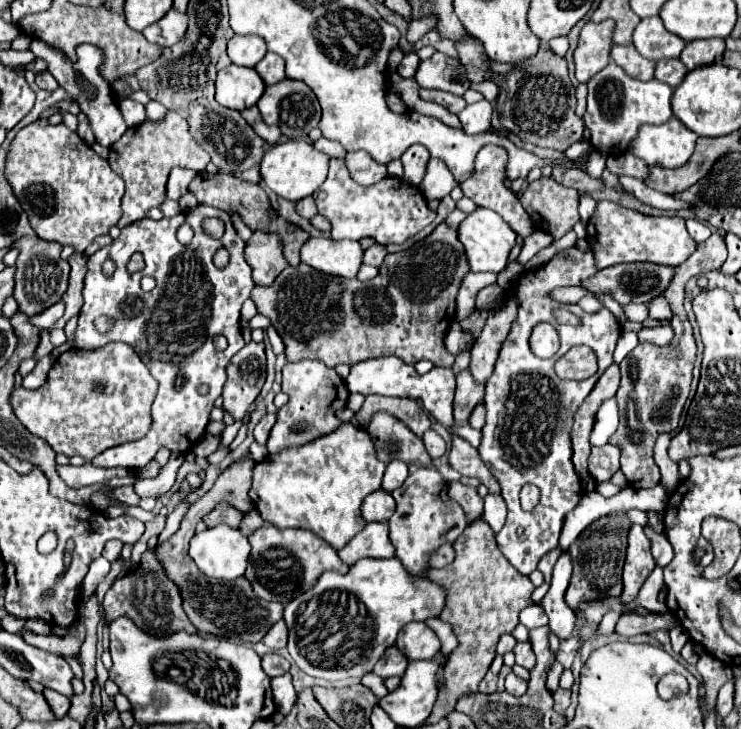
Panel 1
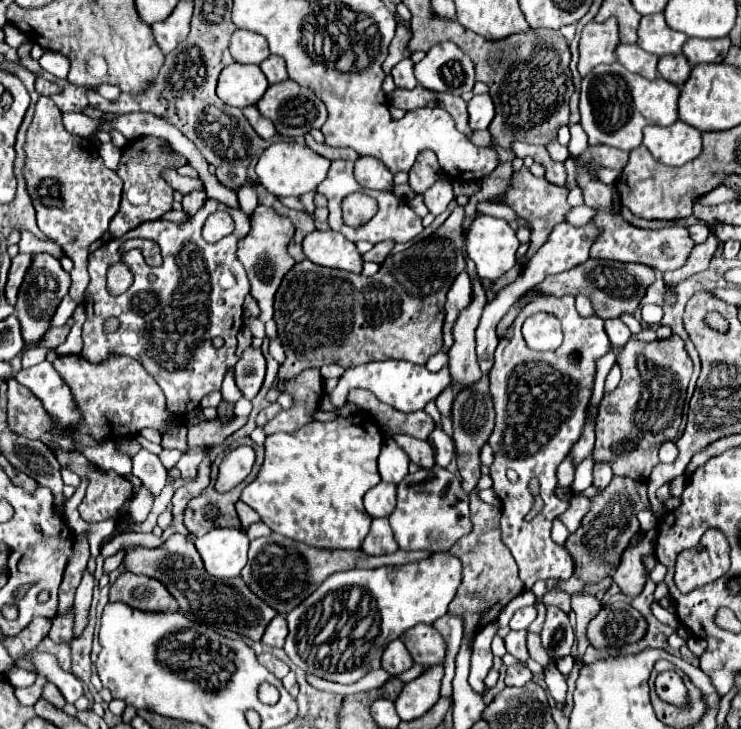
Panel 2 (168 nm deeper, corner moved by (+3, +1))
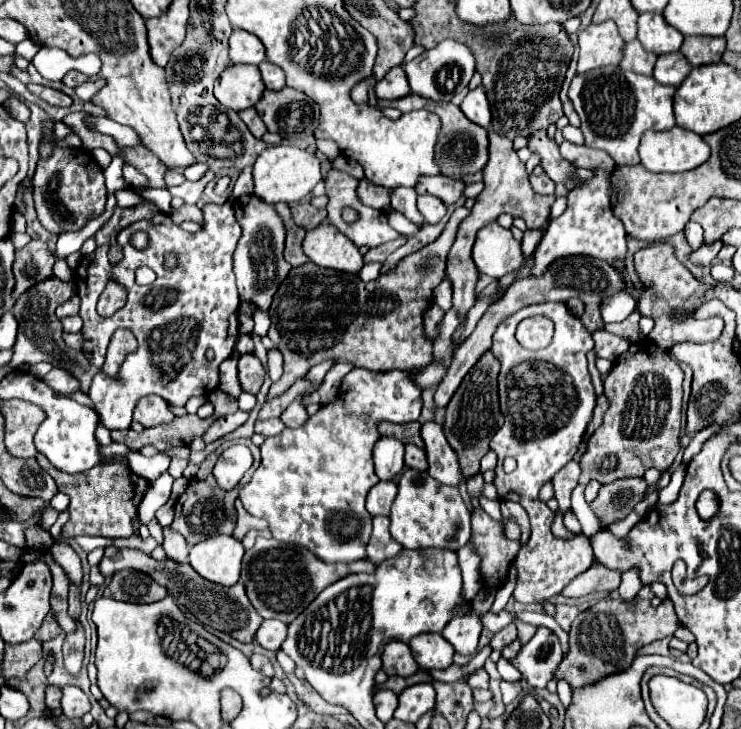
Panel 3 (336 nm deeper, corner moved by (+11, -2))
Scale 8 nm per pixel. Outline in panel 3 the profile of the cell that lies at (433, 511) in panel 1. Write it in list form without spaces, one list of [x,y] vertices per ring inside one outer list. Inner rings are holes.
[[[408,469],[398,483],[398,495],[390,509],[390,535],[404,549],[438,547],[458,551],[470,539],[470,511],[456,487],[444,485],[426,471]]]

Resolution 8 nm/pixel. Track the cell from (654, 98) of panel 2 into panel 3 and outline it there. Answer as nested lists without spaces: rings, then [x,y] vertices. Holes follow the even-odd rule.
[[[600,67],[576,75],[568,89],[568,97],[580,115],[580,129],[586,147],[606,151],[618,165],[640,163],[638,143],[646,129],[672,129],[676,125],[672,111],[674,87],[660,85],[654,77],[624,71],[620,67]]]

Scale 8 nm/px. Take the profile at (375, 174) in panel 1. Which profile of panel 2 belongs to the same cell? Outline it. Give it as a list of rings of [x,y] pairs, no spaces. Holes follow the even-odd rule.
[[[368,156],[358,158],[354,164],[354,174],[358,184],[362,184],[364,188],[386,190],[386,192],[394,188],[394,174],[388,172],[388,168],[380,164],[380,160],[376,158],[368,158]]]

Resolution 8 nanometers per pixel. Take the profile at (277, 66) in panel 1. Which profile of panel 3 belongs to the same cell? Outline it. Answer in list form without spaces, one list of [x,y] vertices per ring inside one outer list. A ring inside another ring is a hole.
[[[262,61],[258,65],[258,69],[262,73],[262,79],[264,79],[266,89],[274,89],[276,91],[276,89],[282,89],[286,85],[284,83],[284,71],[278,65],[274,65],[270,61]]]

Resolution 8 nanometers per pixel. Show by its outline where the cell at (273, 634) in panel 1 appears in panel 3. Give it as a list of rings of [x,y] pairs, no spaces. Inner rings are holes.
[[[264,621],[256,633],[256,643],[260,643],[264,649],[270,651],[278,651],[284,639],[286,639],[286,623],[280,621]]]

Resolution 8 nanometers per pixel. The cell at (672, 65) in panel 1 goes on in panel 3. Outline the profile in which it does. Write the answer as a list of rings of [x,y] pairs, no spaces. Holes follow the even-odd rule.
[[[664,53],[658,57],[654,65],[654,79],[662,85],[674,85],[678,87],[682,79],[690,73],[692,65],[684,59],[684,55],[676,53]]]

